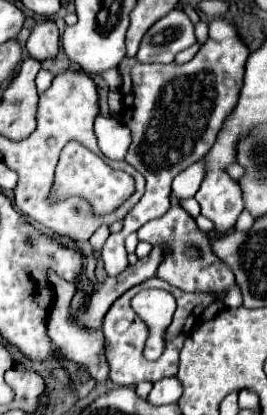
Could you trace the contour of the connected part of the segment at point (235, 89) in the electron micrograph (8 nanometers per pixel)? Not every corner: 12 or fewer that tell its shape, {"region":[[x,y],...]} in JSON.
{"region":[[219,17],[185,65],[121,61],[127,163],[145,177],[111,233],[167,213],[173,177],[201,161],[237,103],[249,47]]}

